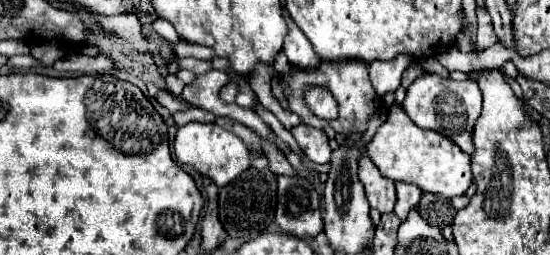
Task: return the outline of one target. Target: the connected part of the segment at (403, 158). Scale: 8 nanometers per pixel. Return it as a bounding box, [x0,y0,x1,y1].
[366,103,472,199]

